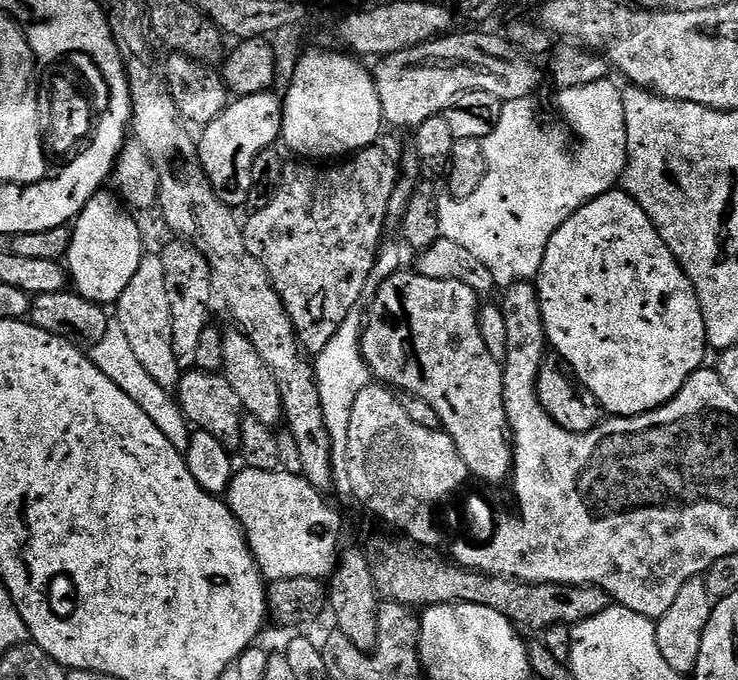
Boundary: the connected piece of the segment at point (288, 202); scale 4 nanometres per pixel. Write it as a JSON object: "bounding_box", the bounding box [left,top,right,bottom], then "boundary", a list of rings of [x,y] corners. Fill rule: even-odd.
{"bounding_box":[243,146,398,354],"boundary":[[[380,146],[361,148],[343,162],[331,166],[296,163],[300,164],[285,166],[272,201],[265,208],[258,209],[249,218],[248,224],[246,220],[243,225],[244,241],[250,254],[262,262],[270,282],[284,303],[286,314],[300,339],[300,347],[305,353],[315,354],[324,349],[330,338],[334,338],[346,314],[350,314],[350,310],[361,303],[360,296],[365,295],[364,287],[370,278],[370,270],[374,270],[376,265],[384,222],[388,220],[388,202],[396,189],[398,164]]]}

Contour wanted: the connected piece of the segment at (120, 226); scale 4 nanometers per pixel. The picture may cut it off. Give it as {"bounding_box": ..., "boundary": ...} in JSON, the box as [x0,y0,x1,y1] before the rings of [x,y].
{"bounding_box":[64,192,144,306],"boundary":[[[96,192],[76,216],[64,259],[75,291],[101,306],[110,306],[116,302],[138,270],[144,255],[142,232],[137,222],[130,216],[131,213],[120,207],[115,195],[109,192]]]}

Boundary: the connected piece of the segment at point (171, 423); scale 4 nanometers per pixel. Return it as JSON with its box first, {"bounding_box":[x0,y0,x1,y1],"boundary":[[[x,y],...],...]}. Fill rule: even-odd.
{"bounding_box":[90,318,192,453],"boundary":[[[115,318],[109,319],[106,334],[102,334],[102,342],[91,348],[90,355],[94,366],[98,366],[98,370],[102,370],[102,374],[106,374],[106,378],[110,378],[110,382],[114,382],[114,386],[118,386],[122,394],[126,394],[126,398],[138,402],[142,414],[146,414],[146,418],[150,418],[150,422],[154,422],[154,426],[158,426],[158,430],[166,434],[170,446],[174,446],[174,450],[185,453],[190,446],[192,432],[184,412],[173,395],[167,389],[158,386],[158,382],[150,378],[150,374],[146,374],[146,370],[134,355],[129,340],[126,339],[126,330],[122,330],[122,326]]]}

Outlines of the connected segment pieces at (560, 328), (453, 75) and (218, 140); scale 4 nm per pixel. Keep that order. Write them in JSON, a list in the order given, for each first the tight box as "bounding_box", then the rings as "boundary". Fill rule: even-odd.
[{"bounding_box":[534,190,709,418],"boundary":[[[613,190],[602,194],[598,198],[594,198],[588,204],[583,204],[579,210],[573,212],[569,216],[568,221],[557,230],[550,238],[550,242],[544,247],[544,257],[542,258],[542,266],[540,267],[540,273],[537,274],[534,281],[536,286],[536,293],[540,295],[540,309],[542,310],[542,322],[544,323],[544,335],[547,343],[552,343],[551,351],[555,355],[564,359],[565,365],[570,369],[573,376],[577,380],[581,380],[586,386],[586,390],[590,390],[590,394],[594,394],[594,398],[598,398],[601,409],[605,413],[610,414],[609,417],[615,418],[617,416],[641,416],[643,412],[653,412],[655,408],[661,408],[666,402],[670,402],[678,394],[678,390],[682,390],[682,386],[687,382],[693,374],[700,368],[705,367],[706,360],[704,360],[704,352],[709,351],[708,335],[706,334],[706,322],[702,318],[702,306],[698,302],[698,294],[694,290],[694,286],[690,282],[690,278],[682,270],[682,266],[674,258],[674,254],[670,254],[670,250],[666,246],[666,242],[662,242],[662,238],[658,234],[658,230],[654,226],[654,222],[650,222],[650,218],[646,214],[646,210],[642,210],[642,206],[638,206],[638,202],[632,196],[629,196],[627,192],[623,190]]]},{"bounding_box":[374,32,540,130],"boundary":[[[460,32],[457,36],[445,34],[434,40],[427,40],[413,48],[395,52],[383,57],[374,68],[374,79],[378,92],[378,102],[382,104],[382,114],[389,125],[396,128],[415,130],[426,118],[439,116],[448,103],[466,90],[486,90],[501,102],[522,100],[531,97],[532,90],[540,82],[540,72],[527,60],[525,53],[515,44],[509,44],[503,35],[491,36],[488,32]]]},{"bounding_box":[196,90,284,210],"boundary":[[[269,90],[267,92],[259,92],[253,96],[241,96],[239,98],[233,99],[229,103],[226,110],[222,110],[222,114],[218,114],[218,118],[214,118],[214,122],[203,125],[202,131],[204,132],[201,136],[198,136],[198,143],[196,146],[196,152],[200,156],[200,165],[202,170],[208,175],[208,181],[210,186],[214,190],[214,194],[221,200],[222,203],[227,204],[229,208],[233,210],[240,210],[240,207],[248,200],[248,195],[252,192],[252,160],[256,160],[272,143],[279,141],[281,139],[280,131],[282,130],[282,118],[284,117],[284,105],[282,103],[281,97],[279,95],[275,96],[275,91]]]}]

